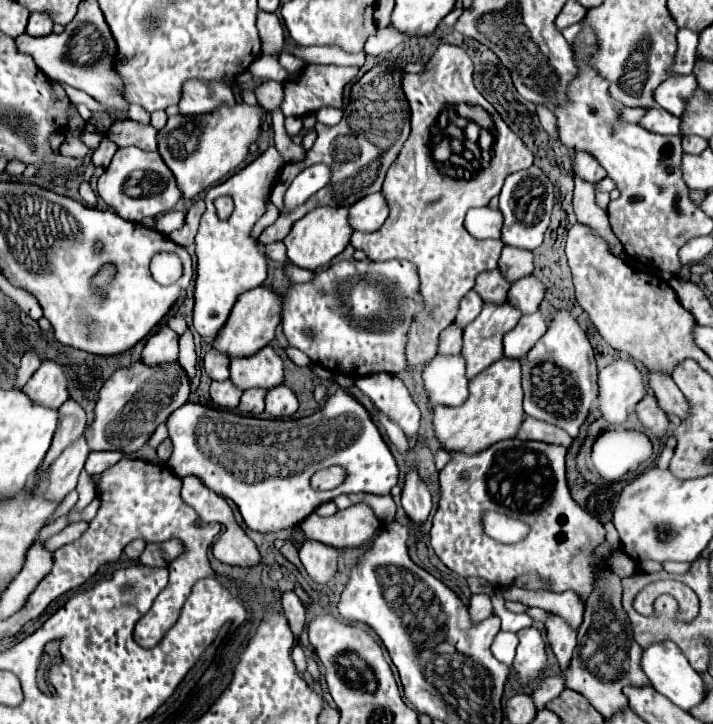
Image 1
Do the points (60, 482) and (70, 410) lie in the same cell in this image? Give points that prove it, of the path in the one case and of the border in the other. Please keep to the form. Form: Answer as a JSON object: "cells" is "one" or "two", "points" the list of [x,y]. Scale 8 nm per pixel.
{"cells":"two","points":[[49,467],[61,456],[61,453],[73,441],[76,441],[86,431]]}

